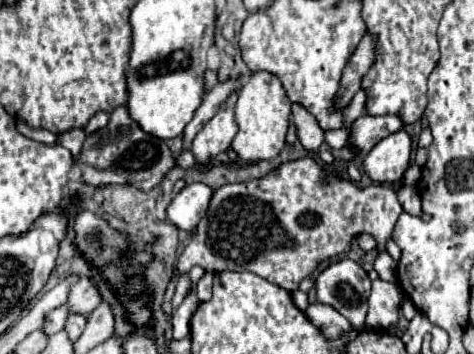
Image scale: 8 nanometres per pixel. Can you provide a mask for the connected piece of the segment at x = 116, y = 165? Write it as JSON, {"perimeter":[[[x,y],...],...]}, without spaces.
{"perimeter":[[[118,107],[110,113],[110,121],[106,127],[90,133],[82,145],[80,155],[74,159],[74,163],[82,169],[82,181],[92,187],[100,185],[134,185],[140,191],[150,191],[156,187],[166,173],[180,165],[182,169],[194,167],[194,157],[190,151],[182,151],[178,157],[172,157],[172,151],[168,149],[166,141],[158,141],[156,137],[150,137],[148,133],[142,133],[134,121],[130,121],[130,115],[126,113],[126,107]]]}

